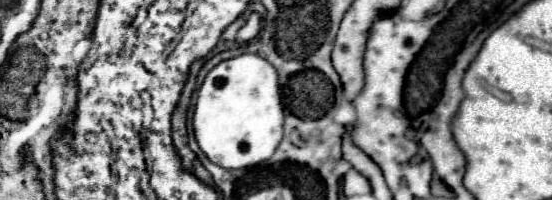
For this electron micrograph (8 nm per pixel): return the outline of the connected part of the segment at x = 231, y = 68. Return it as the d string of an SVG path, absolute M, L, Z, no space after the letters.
M251 53L221 61L199 89L193 127L201 151L225 169L267 161L283 137L283 103L275 67Z

